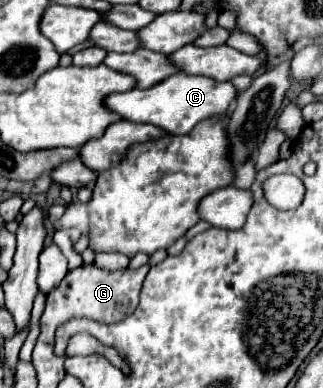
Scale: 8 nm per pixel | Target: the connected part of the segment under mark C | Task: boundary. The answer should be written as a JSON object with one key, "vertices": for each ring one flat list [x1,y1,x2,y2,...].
{"vertices":[[177,72,145,90,133,88,129,92,109,94,105,98,105,108,131,122,147,122,169,134,187,134,199,120,225,114,235,94,237,90,231,82,215,82,207,76,185,76,183,72]]}

